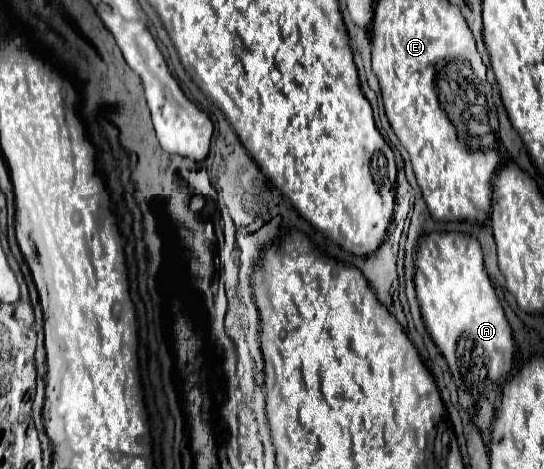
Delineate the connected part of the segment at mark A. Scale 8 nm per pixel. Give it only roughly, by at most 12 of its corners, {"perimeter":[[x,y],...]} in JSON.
{"perimeter":[[425,234],[415,290],[483,432],[515,342],[479,240]]}

